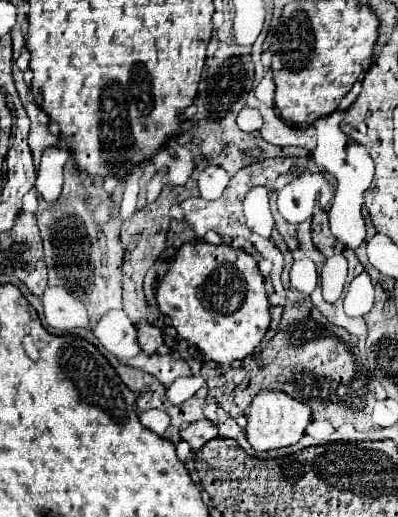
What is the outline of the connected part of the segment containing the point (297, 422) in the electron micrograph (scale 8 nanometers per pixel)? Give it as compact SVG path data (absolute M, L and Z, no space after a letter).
M261 391L247 409L245 435L255 451L269 451L269 449L289 447L289 445L297 443L303 437L305 427L309 423L311 423L311 407L309 405L289 397L283 391Z

